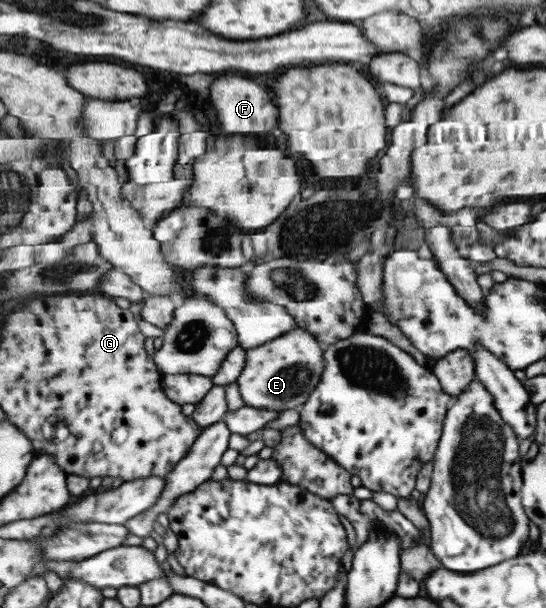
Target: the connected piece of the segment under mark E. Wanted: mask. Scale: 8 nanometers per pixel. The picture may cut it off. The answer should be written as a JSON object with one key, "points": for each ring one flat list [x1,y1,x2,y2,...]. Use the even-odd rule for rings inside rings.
{"points":[[302,327,247,351,246,364,237,384,245,405,268,410,299,409,321,384,326,368,324,345]]}

